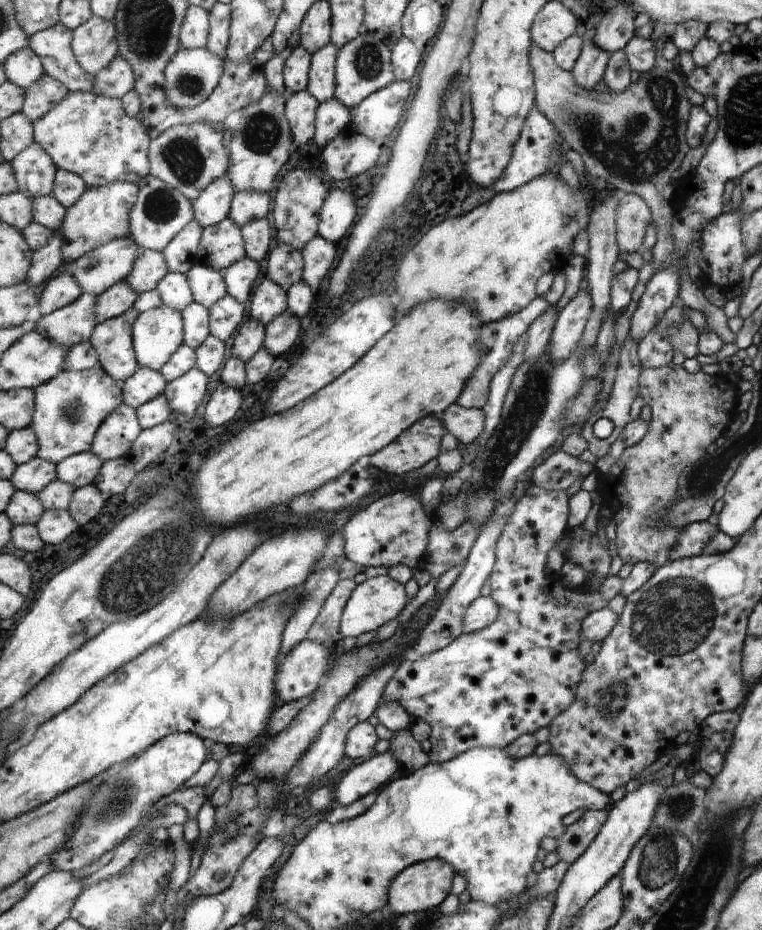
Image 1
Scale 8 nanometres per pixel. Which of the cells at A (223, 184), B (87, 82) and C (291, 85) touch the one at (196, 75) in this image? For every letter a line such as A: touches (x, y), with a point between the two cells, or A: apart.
A: apart
B: apart
C: apart

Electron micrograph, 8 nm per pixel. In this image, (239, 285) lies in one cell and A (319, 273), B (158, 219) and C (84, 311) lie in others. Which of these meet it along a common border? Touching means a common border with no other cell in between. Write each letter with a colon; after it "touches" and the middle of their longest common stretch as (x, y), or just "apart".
A: apart
B: apart
C: apart

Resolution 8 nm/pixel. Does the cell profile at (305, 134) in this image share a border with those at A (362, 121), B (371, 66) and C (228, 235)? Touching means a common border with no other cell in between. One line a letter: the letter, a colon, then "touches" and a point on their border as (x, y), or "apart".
A: apart
B: apart
C: apart

